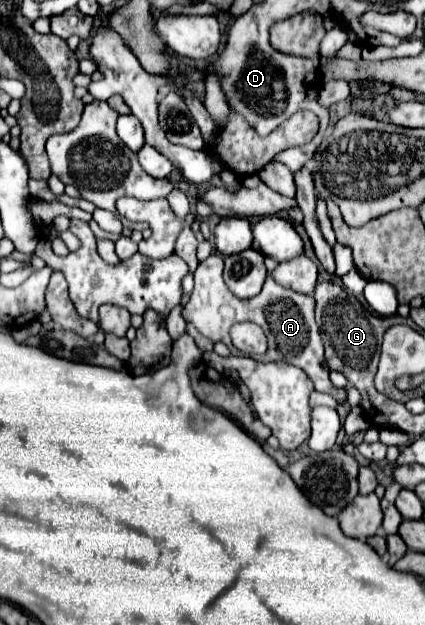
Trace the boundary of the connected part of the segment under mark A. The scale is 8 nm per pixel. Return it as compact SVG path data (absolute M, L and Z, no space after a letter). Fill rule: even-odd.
M213 253L205 261L201 261L199 267L195 269L195 289L187 305L183 307L183 319L187 323L193 323L197 331L203 333L213 343L217 341L225 343L233 355L237 355L237 351L229 341L231 325L243 323L243 321L257 323L265 331L267 341L269 341L265 361L287 361L303 369L307 377L313 381L317 391L331 393L337 399L337 403L343 405L347 401L347 393L345 389L335 389L329 381L329 369L323 357L323 343L319 337L319 327L313 319L313 307L315 307L315 299L311 295L301 295L301 293L295 293L293 289L285 289L279 283L275 283L271 275L267 275L265 285L259 295L251 299L235 297L223 283L223 257L219 253Z

